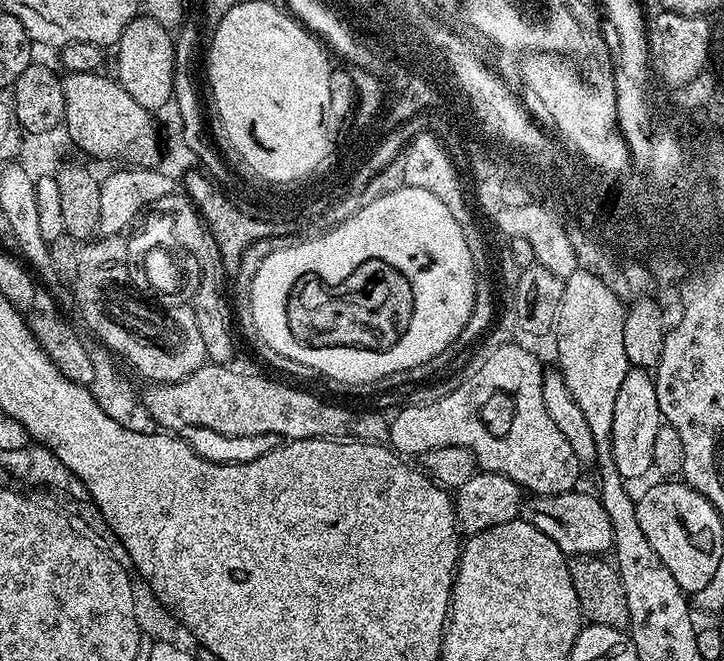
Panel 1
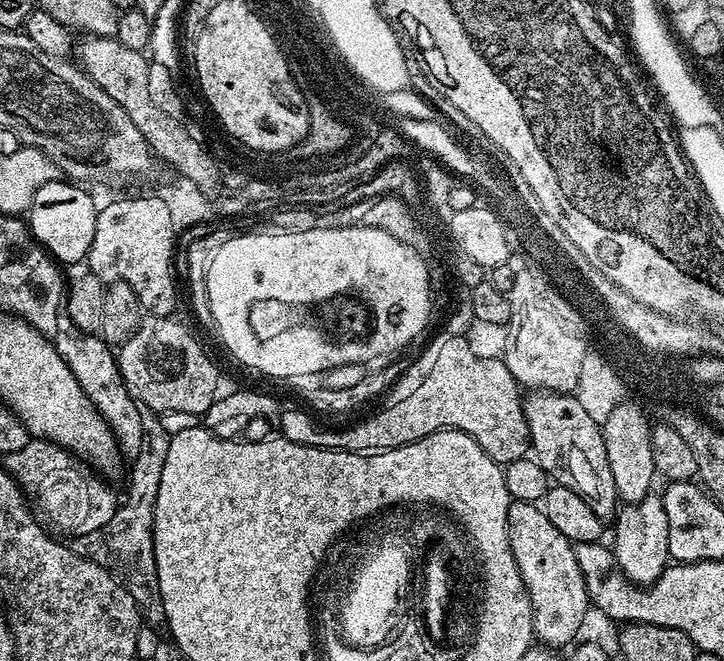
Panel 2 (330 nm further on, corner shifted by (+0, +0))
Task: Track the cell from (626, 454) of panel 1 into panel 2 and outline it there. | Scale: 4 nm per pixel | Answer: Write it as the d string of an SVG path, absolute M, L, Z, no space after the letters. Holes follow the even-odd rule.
M650 494L637 504L624 504L614 517L616 537L610 540L610 547L616 555L616 564L621 574L637 586L651 586L662 575L670 563L668 539L670 526L663 499L659 495Z

